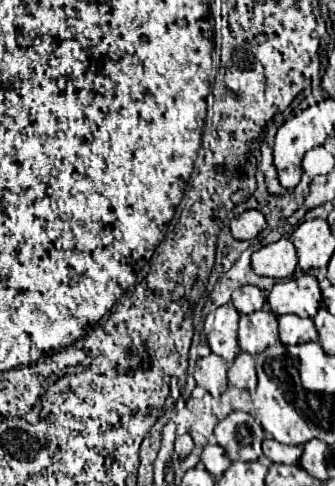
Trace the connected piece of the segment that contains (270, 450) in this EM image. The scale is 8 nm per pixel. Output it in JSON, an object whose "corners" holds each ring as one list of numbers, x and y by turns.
{"corners":[[267,438,267,440,263,442,263,454,265,454,271,462,297,464,301,452,303,452,301,446,287,446,287,444,275,442,275,440,271,440,271,438]]}

